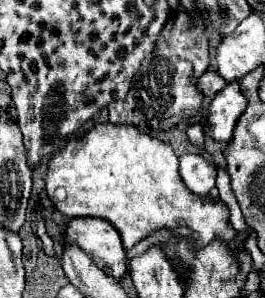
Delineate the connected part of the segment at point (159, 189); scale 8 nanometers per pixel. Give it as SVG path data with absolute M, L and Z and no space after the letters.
M101 123L95 125L83 139L69 141L67 147L49 159L47 175L45 175L45 191L53 201L57 211L67 217L103 217L107 219L123 239L125 249L135 245L139 239L147 237L155 229L167 227L173 229L179 237L191 237L197 247L205 247L215 237L225 239L229 245L233 243L235 229L229 225L225 217L225 203L221 199L193 195L179 177L179 159L173 153L171 145L151 137L145 131L139 131L135 125L111 125Z

